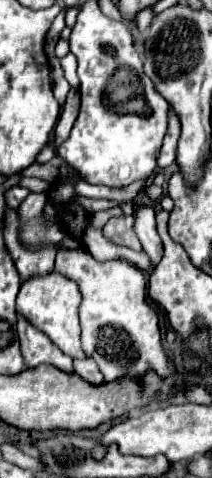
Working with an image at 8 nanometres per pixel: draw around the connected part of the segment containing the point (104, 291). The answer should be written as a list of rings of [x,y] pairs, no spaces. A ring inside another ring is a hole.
[[[60,248],[56,252],[56,270],[76,282],[80,288],[82,348],[90,358],[96,360],[106,382],[126,376],[140,382],[148,370],[154,370],[162,380],[172,376],[160,338],[158,312],[146,298],[146,278],[142,270],[126,260],[98,262],[80,248]]]

